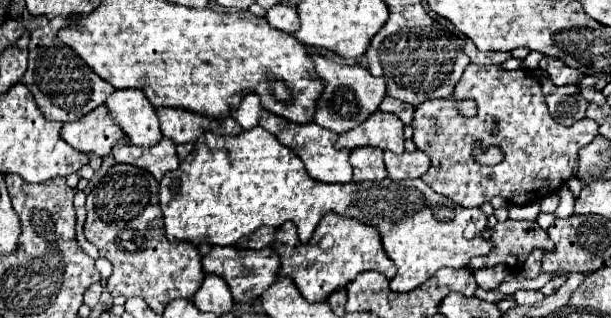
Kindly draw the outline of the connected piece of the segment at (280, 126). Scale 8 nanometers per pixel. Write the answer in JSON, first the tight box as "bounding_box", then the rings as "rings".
{"bounding_box":[258,109,352,183],"rings":[[[262,109],[258,125],[264,127],[266,131],[270,131],[272,135],[276,135],[282,145],[290,147],[306,165],[306,171],[312,179],[320,181],[320,183],[350,183],[352,181],[352,167],[348,163],[348,155],[350,151],[342,151],[342,149],[334,149],[334,143],[338,139],[336,133],[326,131],[324,127],[318,127],[316,123],[306,123],[306,125],[298,125],[292,123],[284,117],[278,117],[266,109]]]}

